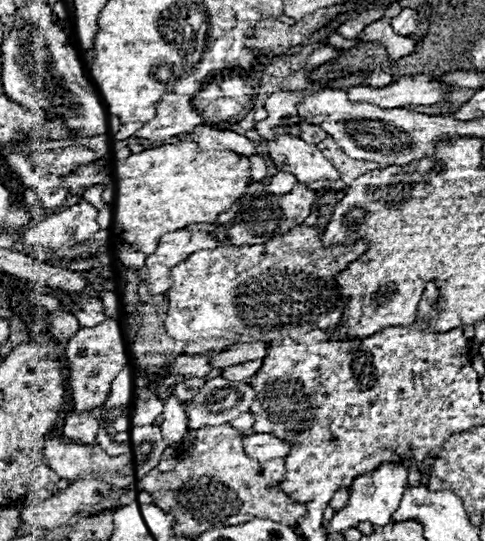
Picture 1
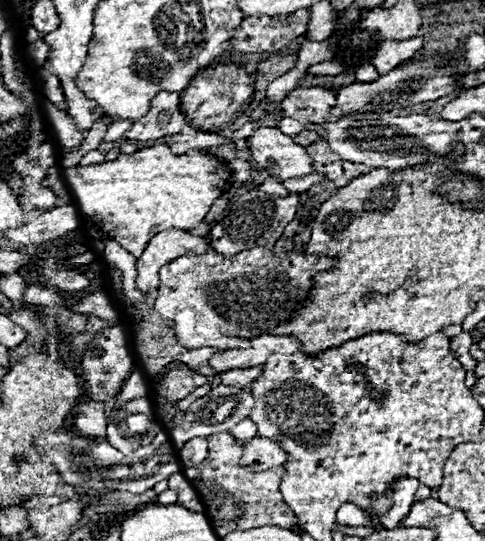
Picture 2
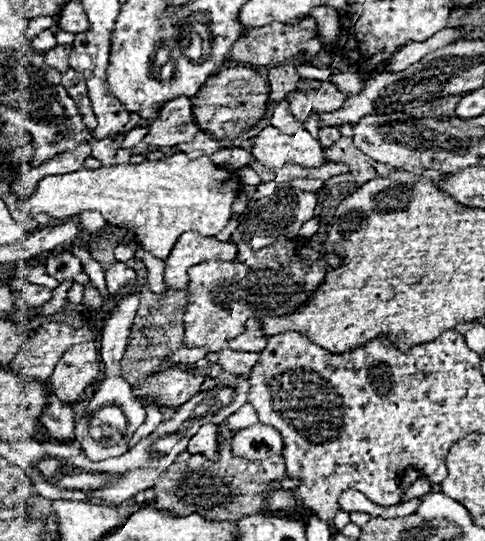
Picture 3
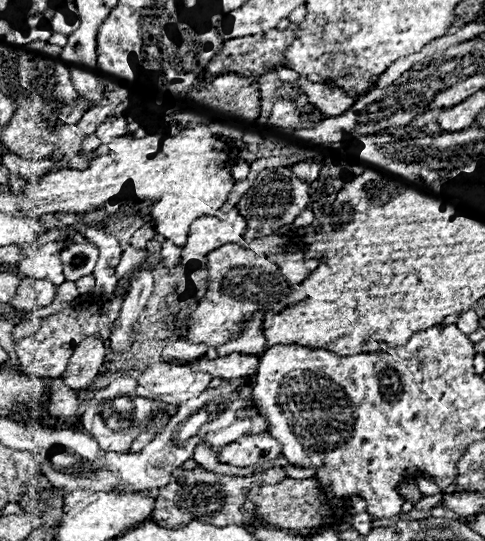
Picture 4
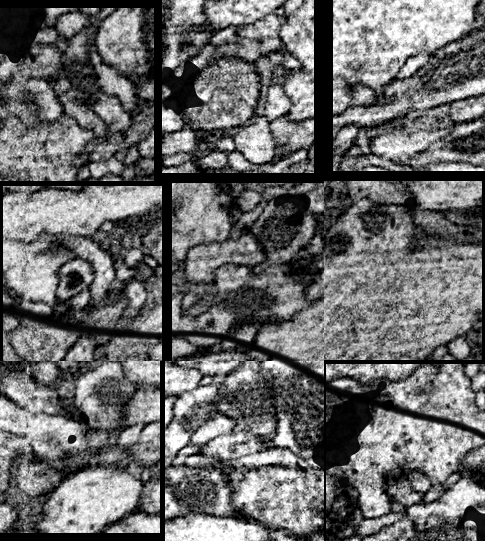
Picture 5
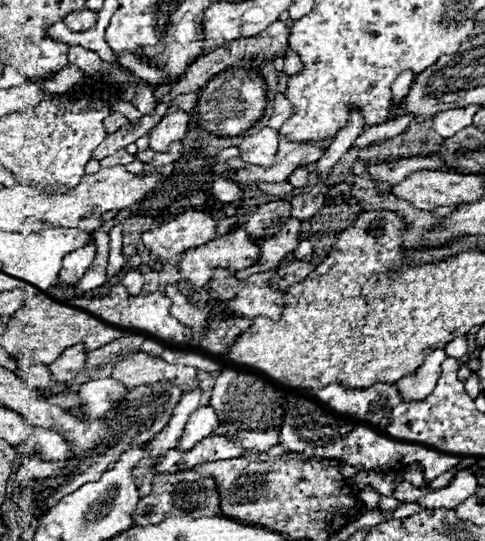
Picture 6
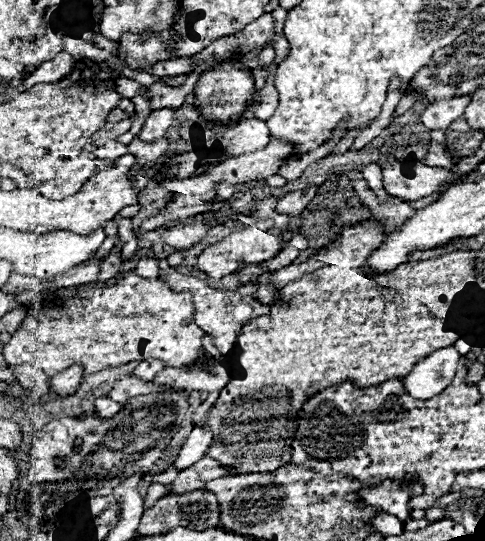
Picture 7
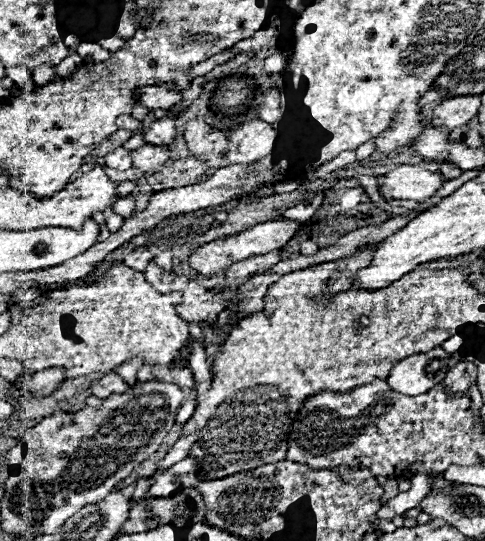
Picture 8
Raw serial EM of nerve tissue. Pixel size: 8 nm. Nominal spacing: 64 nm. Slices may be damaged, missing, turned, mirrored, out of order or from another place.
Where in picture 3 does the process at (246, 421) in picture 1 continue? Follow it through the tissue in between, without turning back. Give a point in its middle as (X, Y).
(245, 416)

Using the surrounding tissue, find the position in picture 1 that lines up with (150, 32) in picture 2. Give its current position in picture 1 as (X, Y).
(158, 34)

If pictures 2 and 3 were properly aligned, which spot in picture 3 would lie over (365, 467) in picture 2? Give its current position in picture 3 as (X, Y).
(368, 453)

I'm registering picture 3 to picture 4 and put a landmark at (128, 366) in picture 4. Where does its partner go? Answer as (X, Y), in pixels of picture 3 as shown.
(117, 373)

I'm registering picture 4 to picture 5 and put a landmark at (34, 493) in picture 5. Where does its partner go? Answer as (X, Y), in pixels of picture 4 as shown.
(42, 507)

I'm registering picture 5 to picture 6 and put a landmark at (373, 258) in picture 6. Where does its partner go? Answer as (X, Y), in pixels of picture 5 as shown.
(371, 256)

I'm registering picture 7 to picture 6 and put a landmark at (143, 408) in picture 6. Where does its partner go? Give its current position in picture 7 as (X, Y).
(149, 423)

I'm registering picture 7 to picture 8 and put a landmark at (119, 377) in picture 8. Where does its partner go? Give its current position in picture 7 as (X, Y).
(129, 381)

